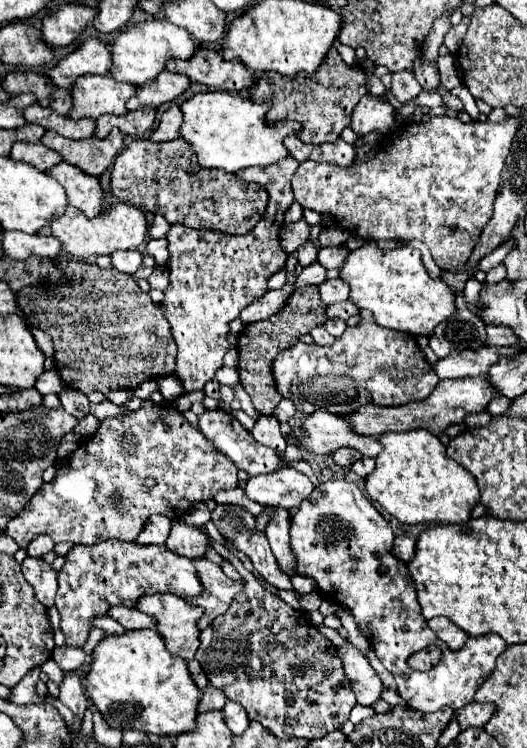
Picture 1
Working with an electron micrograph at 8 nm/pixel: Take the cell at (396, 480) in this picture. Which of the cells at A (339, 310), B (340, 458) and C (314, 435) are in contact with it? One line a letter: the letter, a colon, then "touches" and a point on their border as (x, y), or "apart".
A: apart
B: apart
C: touches (380, 446)

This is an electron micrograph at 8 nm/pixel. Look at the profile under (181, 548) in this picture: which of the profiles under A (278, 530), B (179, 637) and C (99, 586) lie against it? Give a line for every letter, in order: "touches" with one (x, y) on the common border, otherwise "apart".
A: apart
B: apart
C: touches (176, 553)

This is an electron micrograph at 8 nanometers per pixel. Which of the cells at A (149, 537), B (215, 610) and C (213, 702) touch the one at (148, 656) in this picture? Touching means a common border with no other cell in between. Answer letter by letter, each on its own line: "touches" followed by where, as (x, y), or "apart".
A: apart
B: apart
C: touches (198, 701)

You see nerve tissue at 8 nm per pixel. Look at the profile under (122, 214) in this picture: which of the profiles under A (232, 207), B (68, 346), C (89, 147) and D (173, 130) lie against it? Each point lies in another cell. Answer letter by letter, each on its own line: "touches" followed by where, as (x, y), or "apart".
A: touches (135, 206)
B: touches (77, 259)
C: apart
D: apart

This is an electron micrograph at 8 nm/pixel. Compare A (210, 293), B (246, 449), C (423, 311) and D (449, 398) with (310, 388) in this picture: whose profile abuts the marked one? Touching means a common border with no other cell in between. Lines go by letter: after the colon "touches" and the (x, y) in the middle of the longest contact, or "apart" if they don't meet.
A: apart
B: apart
C: touches (387, 327)
D: touches (396, 406)

